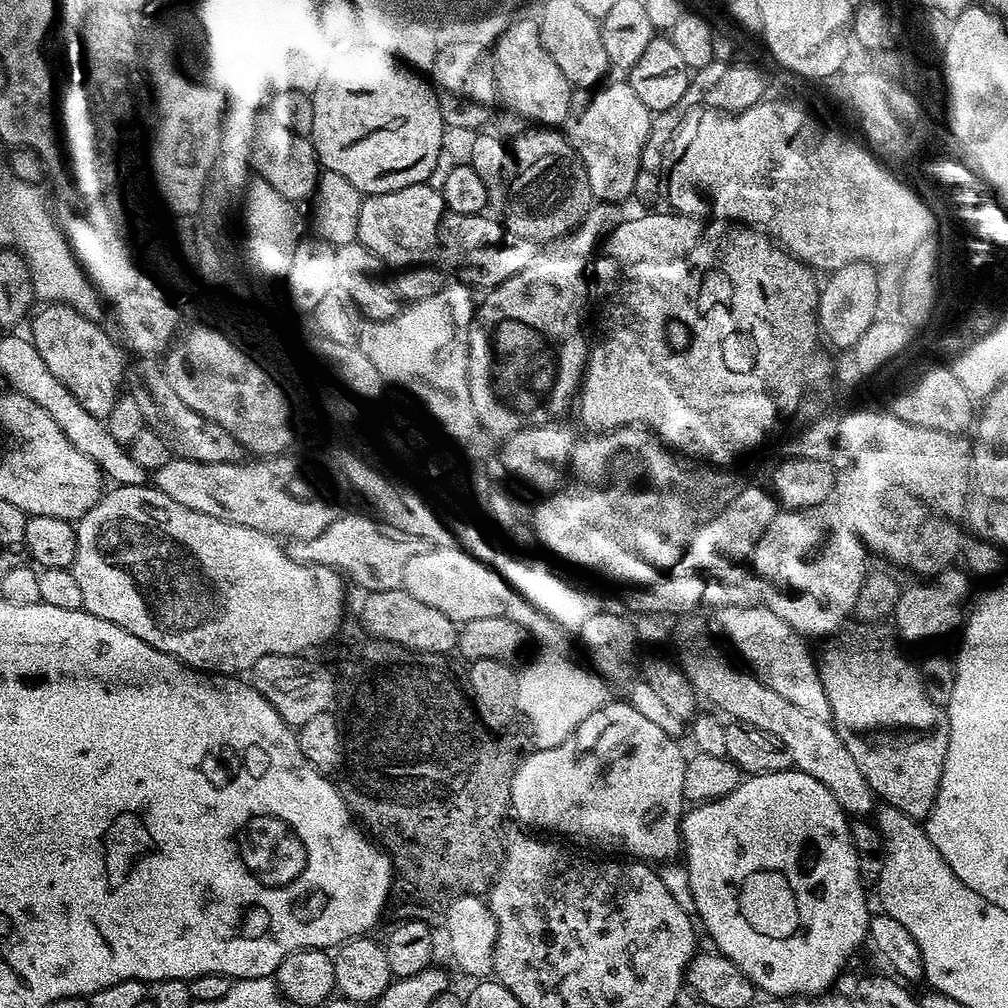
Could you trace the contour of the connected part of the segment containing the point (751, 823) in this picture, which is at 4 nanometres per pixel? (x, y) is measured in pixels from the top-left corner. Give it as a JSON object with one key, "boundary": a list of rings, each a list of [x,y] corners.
{"boundary":[[[789,770],[745,779],[726,799],[711,804],[701,804],[685,811],[680,825],[680,838],[683,859],[688,859],[686,862],[688,881],[694,894],[694,912],[698,920],[700,915],[699,923],[702,928],[704,923],[709,938],[716,943],[713,944],[715,951],[730,962],[734,962],[734,966],[738,966],[742,974],[749,976],[761,993],[772,998],[823,997],[829,991],[827,988],[839,978],[840,971],[847,966],[848,959],[866,944],[870,911],[868,912],[868,900],[864,897],[866,885],[860,878],[860,859],[852,841],[850,817],[838,802],[838,798],[834,798],[834,794],[830,794],[830,790],[826,790],[826,786],[818,782],[818,778],[810,778],[810,774],[805,772]]]}

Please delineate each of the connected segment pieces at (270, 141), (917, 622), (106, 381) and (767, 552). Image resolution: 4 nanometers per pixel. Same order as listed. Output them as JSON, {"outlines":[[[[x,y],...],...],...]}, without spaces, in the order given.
{"outlines":[[[[268,111],[257,115],[246,157],[251,171],[261,176],[278,194],[293,202],[307,201],[316,188],[316,180],[322,171],[312,149],[312,141],[307,136],[294,134],[294,130],[279,124]]],[[[953,566],[931,582],[922,582],[918,588],[905,587],[901,591],[894,621],[896,620],[896,628],[906,643],[928,644],[931,640],[942,639],[943,636],[955,637],[961,631],[970,596],[968,600],[968,580],[958,569],[959,567]]],[[[48,302],[41,308],[44,309],[32,320],[30,339],[34,350],[38,352],[42,362],[46,364],[46,370],[50,370],[50,374],[74,396],[78,406],[82,406],[82,410],[86,410],[86,414],[107,418],[110,410],[114,408],[114,402],[118,395],[116,383],[119,382],[120,375],[124,372],[125,353],[101,325],[100,329],[95,324],[97,322],[95,319],[87,318],[81,315],[80,312],[75,312],[68,304]]],[[[835,503],[812,505],[809,508],[789,508],[787,510],[777,511],[774,522],[770,522],[770,526],[766,526],[766,530],[762,534],[762,538],[758,538],[758,546],[754,546],[750,557],[751,567],[755,573],[760,576],[766,589],[766,606],[774,614],[778,614],[778,618],[782,618],[782,622],[786,622],[786,626],[790,626],[797,632],[799,636],[811,638],[811,636],[832,636],[856,611],[856,603],[858,603],[858,594],[862,590],[862,582],[866,582],[870,571],[870,553],[864,547],[864,543],[858,538],[858,534],[854,534],[854,530],[850,530],[850,526],[842,518],[842,514],[836,509]]]]}

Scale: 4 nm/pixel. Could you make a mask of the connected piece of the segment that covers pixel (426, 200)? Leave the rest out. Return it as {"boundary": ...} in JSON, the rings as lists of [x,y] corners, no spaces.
{"boundary":[[[431,183],[402,186],[402,190],[390,190],[386,194],[364,196],[362,210],[358,214],[357,241],[365,244],[376,259],[385,265],[415,266],[417,264],[431,264],[449,273],[457,272],[459,279],[469,286],[480,290],[496,287],[497,284],[506,282],[514,274],[526,270],[526,266],[536,263],[538,259],[537,241],[530,238],[518,238],[518,234],[510,234],[491,215],[481,214],[454,214],[445,209],[444,199],[439,187]]]}

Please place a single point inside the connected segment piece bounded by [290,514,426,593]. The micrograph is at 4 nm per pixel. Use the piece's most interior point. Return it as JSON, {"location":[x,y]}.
{"location":[354,546]}

